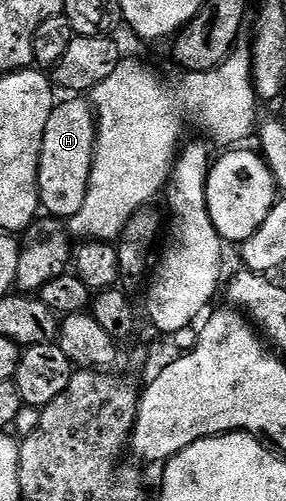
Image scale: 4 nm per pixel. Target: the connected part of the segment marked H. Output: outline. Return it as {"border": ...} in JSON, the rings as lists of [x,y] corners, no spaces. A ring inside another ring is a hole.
{"border":[[[64,99],[52,108],[42,135],[42,155],[38,171],[40,208],[47,216],[67,219],[78,215],[90,187],[90,171],[96,158],[96,114],[84,99]]]}

